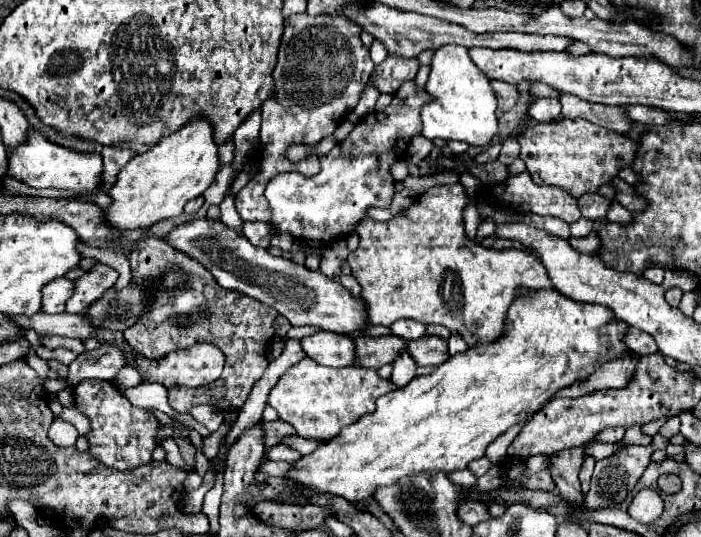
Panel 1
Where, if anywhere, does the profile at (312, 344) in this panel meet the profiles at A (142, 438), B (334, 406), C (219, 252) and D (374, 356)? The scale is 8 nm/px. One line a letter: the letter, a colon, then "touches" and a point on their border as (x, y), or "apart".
A: apart
B: touches (326, 365)
C: touches (336, 333)
D: touches (355, 350)

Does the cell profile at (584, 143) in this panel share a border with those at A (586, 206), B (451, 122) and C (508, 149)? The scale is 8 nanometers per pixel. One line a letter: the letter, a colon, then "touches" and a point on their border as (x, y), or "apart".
A: touches (586, 193)
B: apart
C: touches (518, 144)

